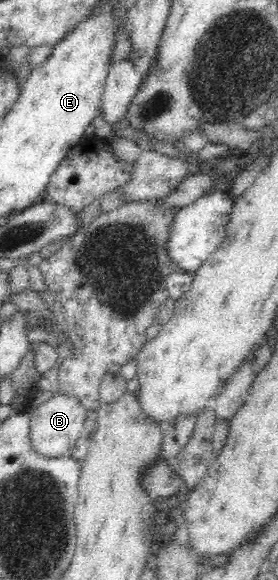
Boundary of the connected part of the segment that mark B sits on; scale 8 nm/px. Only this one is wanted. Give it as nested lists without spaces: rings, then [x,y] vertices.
[[[54,393],[46,402],[30,410],[30,438],[35,452],[48,457],[68,457],[74,442],[85,434],[87,410],[78,397],[68,393]]]

